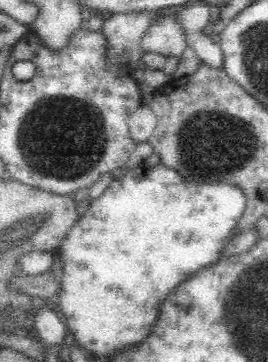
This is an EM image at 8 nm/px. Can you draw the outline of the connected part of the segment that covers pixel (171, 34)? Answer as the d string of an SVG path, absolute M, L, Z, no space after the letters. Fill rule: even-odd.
M166 17L162 22L152 23L144 32L140 40L139 48L136 50L138 59L150 53L163 56L181 57L186 50L187 41L184 32L172 17Z

